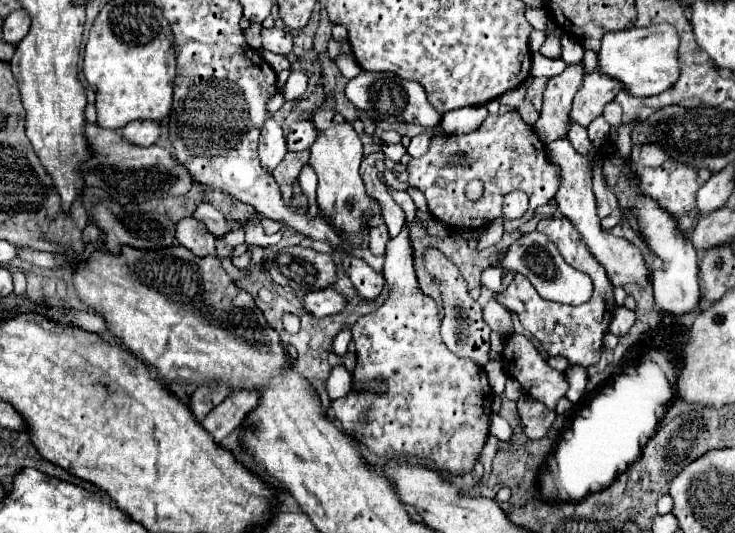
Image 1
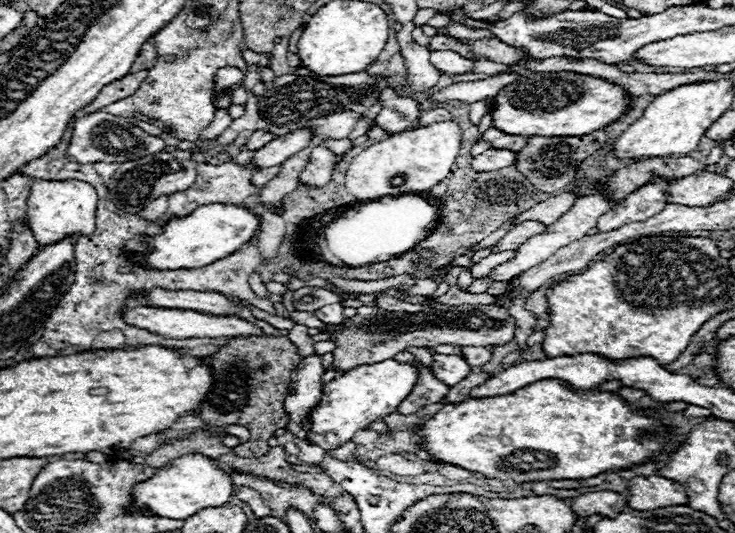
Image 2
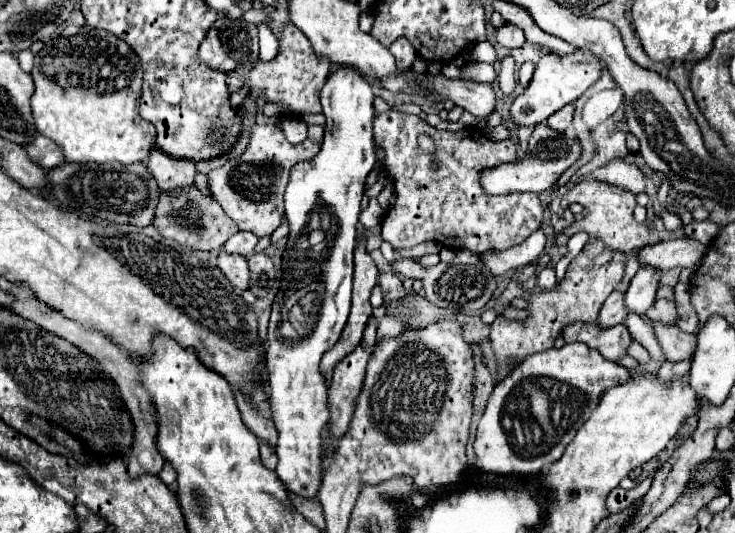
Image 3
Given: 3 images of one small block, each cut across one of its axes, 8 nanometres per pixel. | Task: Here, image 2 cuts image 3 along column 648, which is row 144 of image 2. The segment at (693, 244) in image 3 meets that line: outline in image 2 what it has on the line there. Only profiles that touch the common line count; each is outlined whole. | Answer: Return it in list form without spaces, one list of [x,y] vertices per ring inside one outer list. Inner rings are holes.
[[[254,130],[252,134],[250,134],[250,138],[248,138],[248,142],[246,142],[246,150],[260,150],[262,146],[266,146],[268,142],[272,142],[276,136],[272,134],[272,132],[268,132],[268,130]]]

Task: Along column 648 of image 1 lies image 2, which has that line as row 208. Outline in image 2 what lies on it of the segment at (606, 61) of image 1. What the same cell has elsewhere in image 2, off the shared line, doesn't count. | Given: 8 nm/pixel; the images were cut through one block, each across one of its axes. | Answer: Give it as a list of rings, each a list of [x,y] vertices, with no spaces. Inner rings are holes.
[[[36,180],[30,188],[30,196],[26,202],[28,228],[32,230],[40,248],[56,244],[70,236],[90,236],[94,232],[96,218],[96,190],[88,182],[80,180]]]

